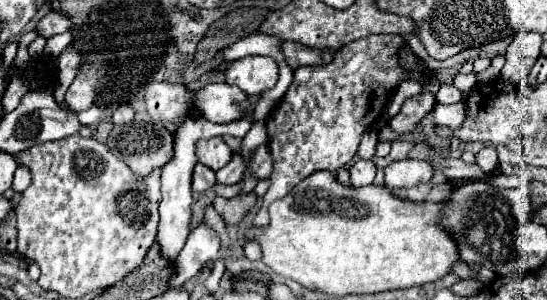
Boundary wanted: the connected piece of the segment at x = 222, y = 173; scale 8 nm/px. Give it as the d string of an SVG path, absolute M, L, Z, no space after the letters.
M234 154L232 160L222 170L216 172L216 182L218 184L236 184L236 182L240 182L242 180L242 170L244 170L242 164L244 164L242 158L238 154Z

